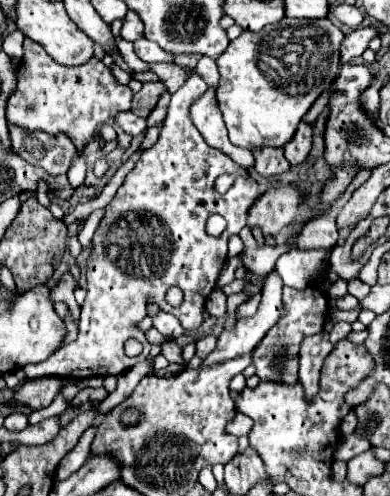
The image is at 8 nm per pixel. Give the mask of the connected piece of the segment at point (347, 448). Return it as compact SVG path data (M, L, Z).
M348 434L348 436L342 436L340 438L340 444L336 446L336 452L334 452L334 458L336 460L342 460L342 462L348 462L352 460L356 454L362 454L370 448L370 442L358 434Z

